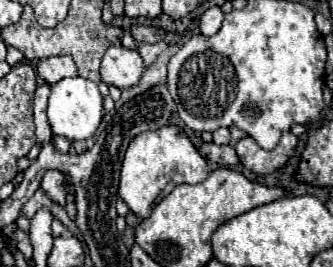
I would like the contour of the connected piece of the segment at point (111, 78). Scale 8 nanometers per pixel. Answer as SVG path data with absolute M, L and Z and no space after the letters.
M110 46L100 66L102 82L116 88L132 88L140 82L142 72L144 64L138 50L128 50L124 46Z

